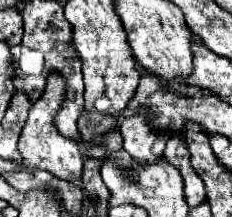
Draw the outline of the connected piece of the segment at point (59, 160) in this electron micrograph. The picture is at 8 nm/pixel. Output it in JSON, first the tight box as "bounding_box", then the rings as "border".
{"bounding_box":[18,72,84,182],"border":[[[50,72],[42,96],[34,102],[32,110],[28,112],[28,120],[26,120],[26,126],[20,134],[18,148],[22,152],[22,162],[26,166],[46,170],[52,176],[56,176],[60,180],[66,180],[66,182],[78,182],[80,176],[82,176],[84,156],[82,156],[78,144],[74,140],[62,136],[58,132],[58,128],[54,126],[54,116],[62,108],[64,100],[66,100],[66,80],[62,80],[62,74],[58,74],[58,72]]]}

